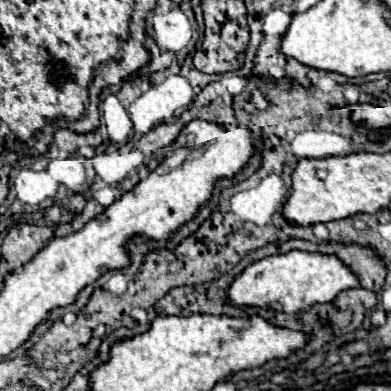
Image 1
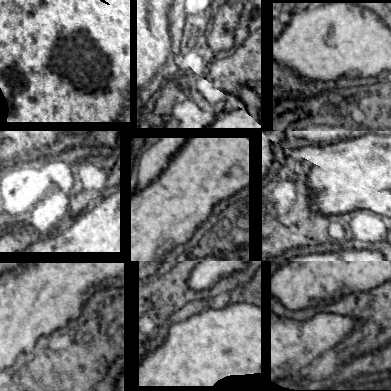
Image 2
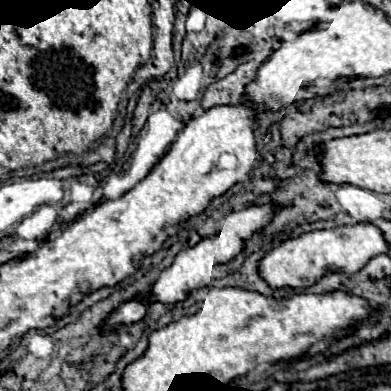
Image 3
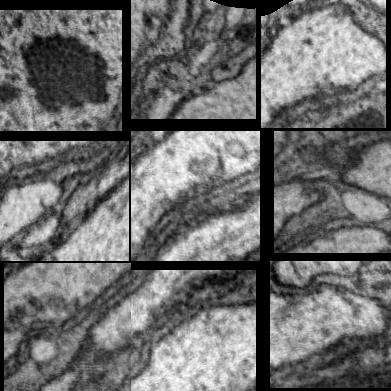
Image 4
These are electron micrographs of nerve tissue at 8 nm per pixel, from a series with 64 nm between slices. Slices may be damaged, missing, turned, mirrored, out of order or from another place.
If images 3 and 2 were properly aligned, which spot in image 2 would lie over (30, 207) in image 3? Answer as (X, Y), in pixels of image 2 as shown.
(40, 196)

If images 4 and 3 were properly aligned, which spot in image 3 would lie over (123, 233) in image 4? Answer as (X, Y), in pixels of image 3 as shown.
(126, 236)

